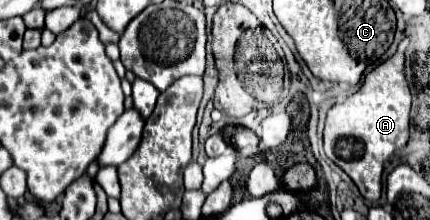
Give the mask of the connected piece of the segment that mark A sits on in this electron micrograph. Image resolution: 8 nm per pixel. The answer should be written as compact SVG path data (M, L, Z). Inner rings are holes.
M398 48L394 56L366 74L366 80L356 94L328 110L324 126L324 152L352 178L360 194L370 202L380 198L384 160L408 142L410 102L412 96L404 76L404 50Z

